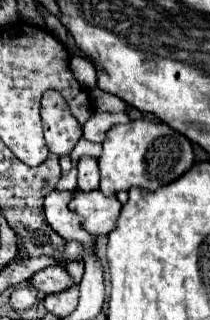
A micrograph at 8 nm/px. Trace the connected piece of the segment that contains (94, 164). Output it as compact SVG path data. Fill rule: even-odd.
M80 157L80 161L78 161L78 189L80 191L94 191L94 189L98 189L98 183L100 183L98 159Z

